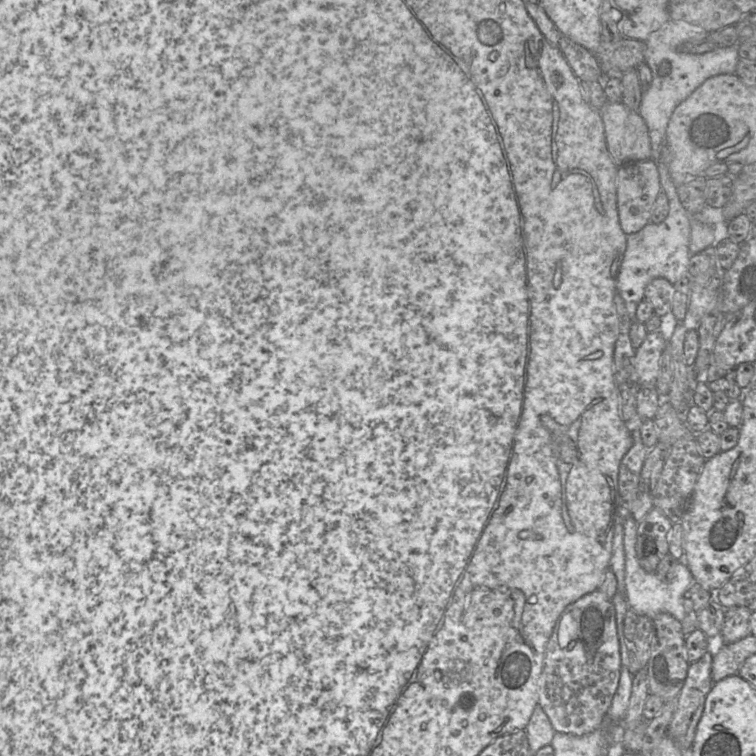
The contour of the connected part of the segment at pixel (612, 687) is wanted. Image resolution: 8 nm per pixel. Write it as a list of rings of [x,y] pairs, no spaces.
[[[599,590],[592,591],[568,605],[558,618],[548,647],[546,648],[543,668],[538,681],[538,705],[540,705],[548,716],[556,732],[584,735],[598,729],[611,705],[612,699],[618,687],[621,672],[620,643],[617,636],[615,610],[612,600]]]

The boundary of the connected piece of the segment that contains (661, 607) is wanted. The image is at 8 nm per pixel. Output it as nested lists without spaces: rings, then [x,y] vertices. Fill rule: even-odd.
[[[630,516],[623,524],[624,526],[624,551],[625,551],[625,589],[626,599],[630,609],[639,616],[645,615],[653,619],[659,613],[668,613],[682,622],[688,615],[684,607],[686,591],[695,581],[689,568],[679,562],[674,569],[674,578],[664,580],[656,573],[646,572],[639,564],[636,554],[636,537],[638,522]]]

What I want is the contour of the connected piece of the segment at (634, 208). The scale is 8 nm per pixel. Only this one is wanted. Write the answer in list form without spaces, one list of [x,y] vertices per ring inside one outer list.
[[[653,159],[629,163],[618,169],[617,208],[621,228],[627,236],[639,232],[650,223],[654,204],[661,192],[660,174]]]

